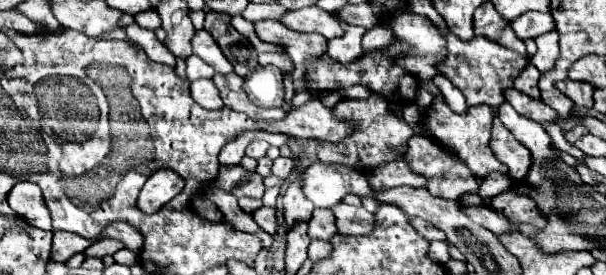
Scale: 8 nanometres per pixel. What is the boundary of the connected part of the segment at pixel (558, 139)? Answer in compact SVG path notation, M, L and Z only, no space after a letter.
M551 123L551 125L545 125L545 129L547 129L547 133L551 135L555 149L559 149L559 151L563 151L563 153L573 155L573 157L575 157L579 163L585 163L585 155L583 155L583 153L581 153L581 151L579 151L575 145L571 145L571 143L567 143L567 141L565 141L563 131L561 131L561 127L559 127L559 125Z

